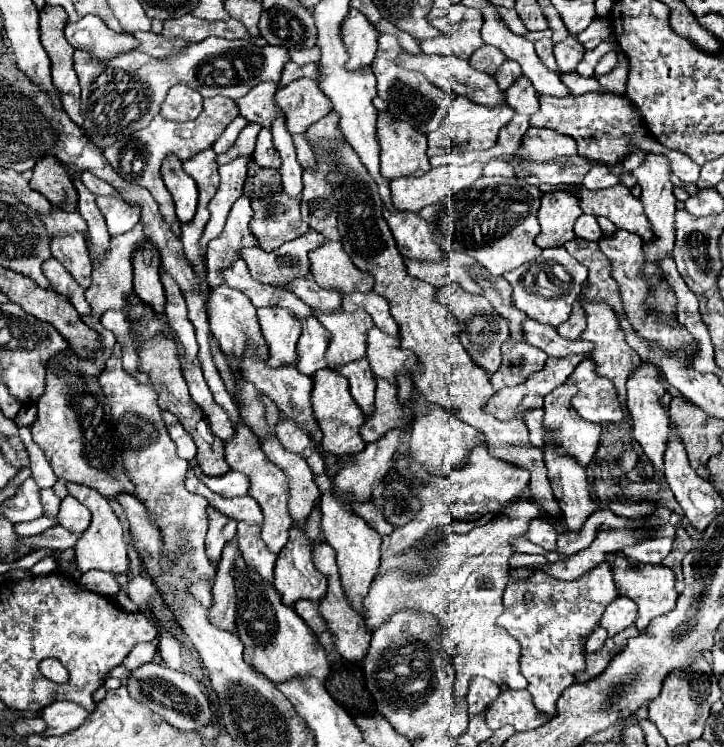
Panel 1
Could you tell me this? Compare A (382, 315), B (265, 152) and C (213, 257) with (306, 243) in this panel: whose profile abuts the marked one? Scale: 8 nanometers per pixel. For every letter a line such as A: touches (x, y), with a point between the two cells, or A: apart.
A: apart
B: apart
C: touches (245, 247)

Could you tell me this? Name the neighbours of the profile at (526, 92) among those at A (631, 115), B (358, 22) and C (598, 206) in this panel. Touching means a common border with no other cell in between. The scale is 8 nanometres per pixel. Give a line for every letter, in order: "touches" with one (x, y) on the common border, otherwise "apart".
A: touches (539, 106)
B: apart
C: apart

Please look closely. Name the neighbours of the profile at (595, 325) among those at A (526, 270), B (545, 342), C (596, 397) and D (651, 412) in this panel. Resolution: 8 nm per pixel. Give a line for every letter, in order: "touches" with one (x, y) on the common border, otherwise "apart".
A: touches (581, 289)
B: touches (590, 342)
C: touches (605, 378)
D: touches (633, 372)

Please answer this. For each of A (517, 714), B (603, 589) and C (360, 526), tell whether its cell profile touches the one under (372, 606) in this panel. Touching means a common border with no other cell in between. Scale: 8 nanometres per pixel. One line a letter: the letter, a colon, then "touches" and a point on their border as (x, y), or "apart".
A: touches (516, 689)
B: touches (511, 635)
C: touches (367, 594)

